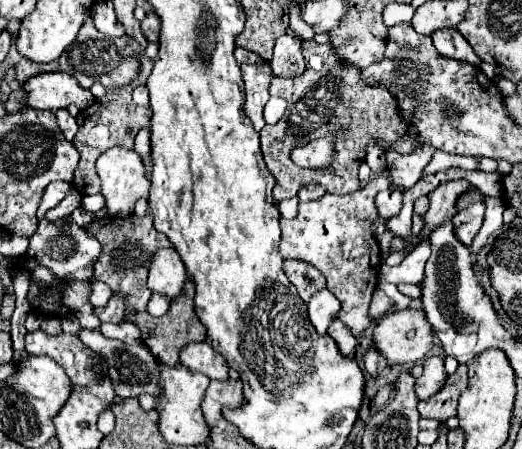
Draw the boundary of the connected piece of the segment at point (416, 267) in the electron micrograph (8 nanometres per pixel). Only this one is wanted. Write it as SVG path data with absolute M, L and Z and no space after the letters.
M421 241L411 253L409 257L405 257L405 261L397 267L389 267L383 265L379 271L379 277L383 277L385 281L393 283L393 285L401 285L401 283L421 283L423 279L423 269L427 263L431 249L429 249L429 241Z

